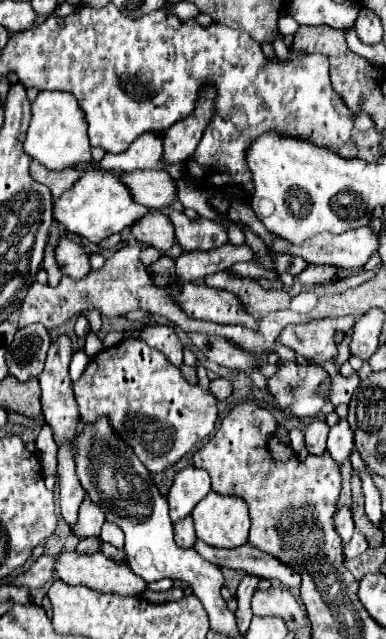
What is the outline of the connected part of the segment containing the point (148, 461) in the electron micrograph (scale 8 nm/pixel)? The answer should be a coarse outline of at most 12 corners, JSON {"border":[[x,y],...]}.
{"border":[[138,339],[94,355],[74,383],[80,417],[108,415],[152,473],[218,419]]}

